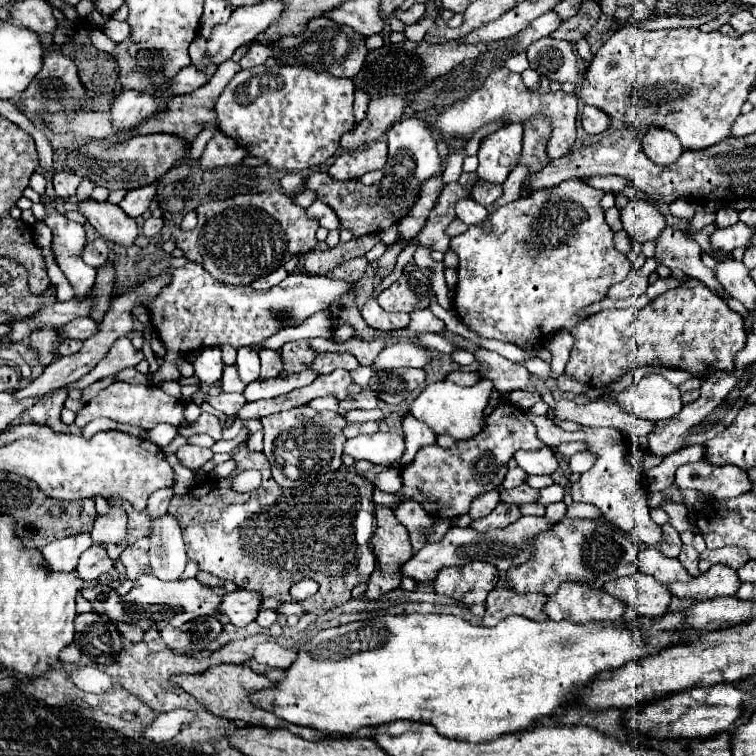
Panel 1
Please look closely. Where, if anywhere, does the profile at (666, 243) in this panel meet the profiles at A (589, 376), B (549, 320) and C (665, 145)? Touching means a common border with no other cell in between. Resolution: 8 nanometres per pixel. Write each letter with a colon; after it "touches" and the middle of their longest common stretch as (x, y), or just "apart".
A: touches (706, 285)
B: apart
C: apart

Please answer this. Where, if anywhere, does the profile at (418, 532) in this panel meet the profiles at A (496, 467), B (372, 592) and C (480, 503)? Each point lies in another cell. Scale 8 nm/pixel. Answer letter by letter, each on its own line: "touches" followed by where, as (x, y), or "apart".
A: touches (419, 505)
B: touches (405, 529)
C: apart

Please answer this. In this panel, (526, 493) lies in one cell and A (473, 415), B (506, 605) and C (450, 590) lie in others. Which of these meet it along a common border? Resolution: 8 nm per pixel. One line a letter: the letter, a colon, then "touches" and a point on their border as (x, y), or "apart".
A: apart
B: apart
C: apart

